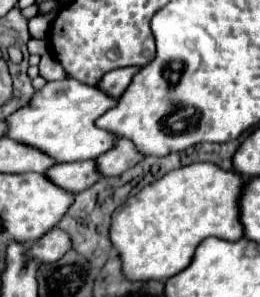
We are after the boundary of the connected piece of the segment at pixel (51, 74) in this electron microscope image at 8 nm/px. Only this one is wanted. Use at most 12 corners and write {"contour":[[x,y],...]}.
{"contour":[[42,55],[40,75],[46,81],[64,79],[62,65],[52,55]]}

